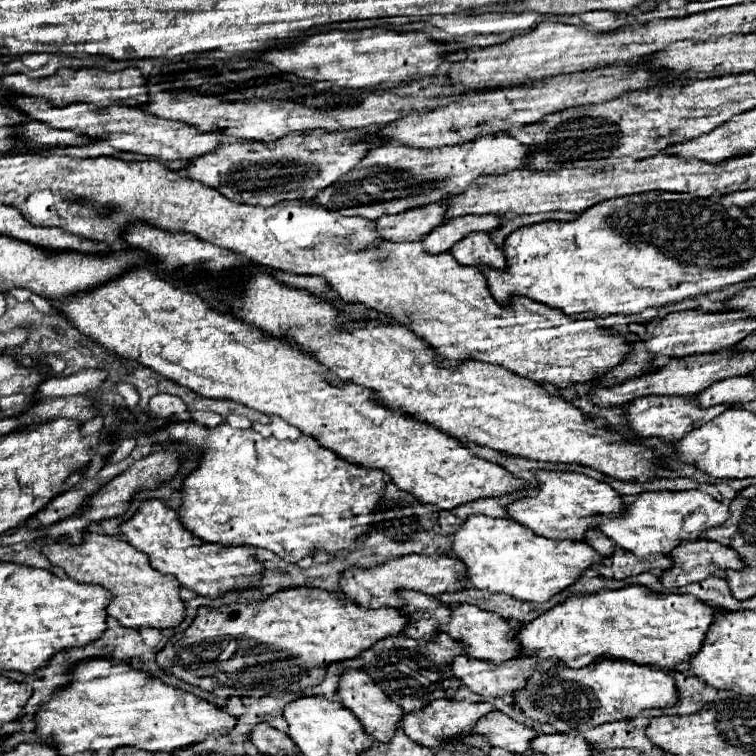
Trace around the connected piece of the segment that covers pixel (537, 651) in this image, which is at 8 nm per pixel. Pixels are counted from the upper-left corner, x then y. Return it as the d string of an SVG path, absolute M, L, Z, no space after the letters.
M630 585L616 591L604 591L594 593L592 597L584 595L572 595L562 605L556 605L548 613L542 613L532 623L526 623L518 631L518 641L524 649L524 655L536 655L540 659L558 657L562 665L568 665L572 669L586 667L598 659L626 659L638 665L658 665L664 671L674 671L676 665L686 663L696 655L704 643L706 631L714 621L714 615L718 609L704 605L704 601L692 597L692 595L664 595L654 593L642 585Z

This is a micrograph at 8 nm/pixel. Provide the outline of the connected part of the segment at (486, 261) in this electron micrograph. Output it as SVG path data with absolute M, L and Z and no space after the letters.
M472 233L460 245L454 245L450 251L460 265L468 267L492 267L492 269L506 269L506 257L502 249L498 249L490 237L484 233Z

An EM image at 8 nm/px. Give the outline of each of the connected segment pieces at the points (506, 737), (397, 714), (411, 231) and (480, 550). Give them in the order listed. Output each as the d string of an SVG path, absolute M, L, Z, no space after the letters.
M492 711L476 723L476 735L486 735L494 747L508 749L512 753L528 753L532 751L530 743L540 733L524 723L510 719L500 711Z
M346 671L340 679L338 697L342 699L340 703L344 707L348 707L360 719L360 723L370 733L370 737L374 737L376 741L382 741L382 743L388 743L394 737L394 733L400 727L400 721L404 717L404 709L398 703L390 701L390 697L364 671Z
M428 205L410 209L400 215L384 215L378 219L378 233L392 241L420 241L432 229L446 223L446 205Z
M472 515L452 535L452 555L464 561L468 581L476 589L492 593L506 593L520 601L544 603L556 593L574 585L582 573L594 563L602 563L602 555L588 543L580 541L552 541L536 535L532 529L516 523L514 519L494 519L486 515Z

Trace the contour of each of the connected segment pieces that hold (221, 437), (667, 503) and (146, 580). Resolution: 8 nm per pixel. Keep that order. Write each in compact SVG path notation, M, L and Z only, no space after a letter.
M180 421L154 431L152 437L158 441L174 439L204 447L200 467L184 481L180 491L182 509L178 513L194 535L208 543L262 547L282 557L286 563L298 563L314 555L316 549L334 555L354 549L356 539L369 531L368 515L376 511L386 487L382 471L352 465L306 435L298 441L278 441L274 437L266 439L252 429L232 429L228 423L210 429L196 421Z
M658 491L642 493L626 501L626 511L620 517L598 517L600 531L618 547L632 551L638 557L670 555L684 541L696 541L702 531L726 523L730 517L728 505L716 501L704 491Z
M90 533L84 539L84 545L68 545L68 541L66 543L50 541L44 545L42 551L70 579L78 583L102 585L110 593L114 593L112 605L108 607L108 615L118 619L124 627L170 629L170 627L178 627L186 617L186 605L180 599L182 585L178 583L178 579L152 569L148 555L136 551L124 539Z

